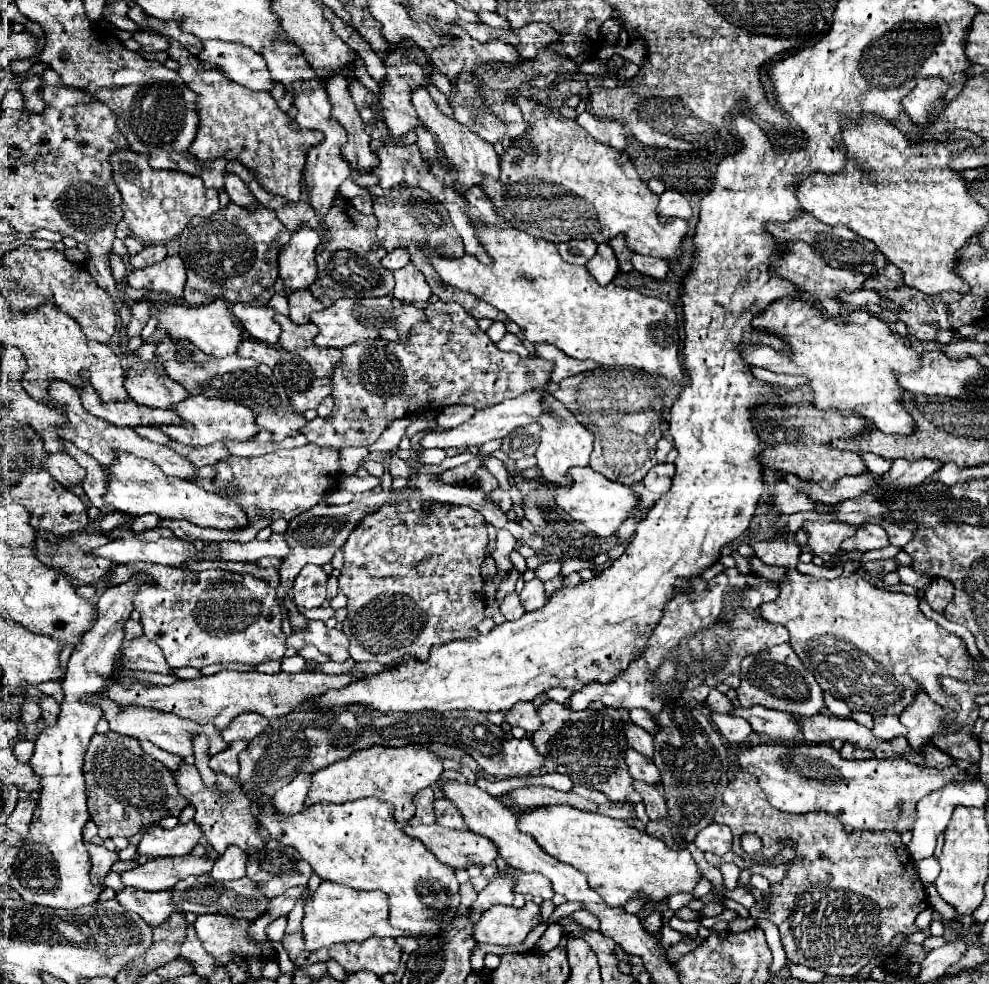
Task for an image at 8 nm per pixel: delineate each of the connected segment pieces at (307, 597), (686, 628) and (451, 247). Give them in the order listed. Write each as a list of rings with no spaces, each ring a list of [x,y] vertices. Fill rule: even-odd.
[[[304,566],[292,586],[292,600],[298,608],[318,608],[326,600],[328,574],[320,566]]]
[[[728,568],[722,574],[718,574],[712,580],[702,580],[702,578],[694,578],[692,580],[692,590],[688,594],[676,592],[676,596],[666,602],[664,606],[664,618],[660,620],[660,624],[656,626],[652,638],[650,638],[650,648],[648,652],[644,652],[642,658],[634,660],[626,672],[622,672],[612,684],[588,684],[584,690],[574,692],[572,694],[572,710],[586,710],[590,706],[590,702],[600,700],[604,702],[604,706],[612,706],[612,708],[642,708],[646,710],[650,716],[660,714],[660,706],[664,706],[664,702],[668,698],[680,698],[682,690],[686,688],[696,688],[698,684],[708,684],[708,686],[716,686],[716,684],[728,684],[730,688],[738,688],[740,684],[740,662],[742,658],[746,658],[748,654],[758,654],[762,650],[772,648],[774,644],[782,644],[788,640],[786,632],[778,632],[778,634],[770,634],[770,630],[762,628],[762,618],[760,618],[760,604],[768,602],[768,600],[776,600],[778,598],[778,582],[774,580],[766,580],[762,576],[756,574],[746,574],[742,576],[738,572],[738,568]]]
[[[406,188],[402,196],[388,196],[388,198],[376,198],[374,200],[374,214],[378,218],[378,240],[380,244],[392,252],[398,246],[414,246],[408,248],[412,254],[414,266],[426,276],[426,282],[430,284],[432,292],[440,296],[440,276],[436,274],[432,262],[424,258],[424,250],[440,250],[440,254],[452,254],[452,258],[458,258],[464,252],[462,238],[452,228],[452,222],[448,218],[446,208],[432,198],[428,192],[420,188]]]

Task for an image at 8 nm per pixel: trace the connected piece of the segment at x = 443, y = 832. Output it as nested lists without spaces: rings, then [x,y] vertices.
[[[440,824],[430,826],[404,826],[404,832],[418,838],[440,862],[452,868],[468,868],[472,864],[486,866],[500,854],[490,838],[472,834],[470,830],[452,830]]]

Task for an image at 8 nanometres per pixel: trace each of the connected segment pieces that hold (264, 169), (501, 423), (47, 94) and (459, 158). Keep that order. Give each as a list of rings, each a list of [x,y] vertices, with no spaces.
[[[186,50],[180,52],[180,76],[188,88],[198,94],[200,130],[190,146],[190,154],[200,162],[214,158],[238,160],[260,182],[264,190],[274,196],[282,196],[286,202],[298,202],[300,198],[300,174],[304,170],[306,152],[302,130],[280,112],[276,100],[268,92],[254,92],[236,82],[230,82],[220,70],[206,70],[196,56]]]
[[[536,388],[536,390],[528,390],[524,394],[520,394],[520,398],[514,398],[514,400],[504,400],[502,404],[496,404],[492,408],[486,408],[486,410],[478,410],[468,422],[456,426],[456,428],[450,428],[450,430],[436,430],[436,432],[430,432],[426,434],[422,440],[420,440],[420,446],[422,448],[458,448],[458,450],[466,450],[470,446],[480,446],[484,442],[490,442],[490,440],[502,440],[508,432],[512,432],[514,428],[518,426],[524,426],[524,424],[532,424],[536,422],[542,414],[552,414],[552,408],[550,406],[544,406],[544,396],[546,396],[546,388]]]
[[[42,84],[40,86],[40,96],[46,102],[46,106],[56,106],[58,110],[64,110],[66,106],[74,106],[74,104],[88,104],[94,98],[76,90],[76,88],[66,88],[66,86],[52,86],[52,84]]]
[[[416,88],[416,90],[412,92],[412,104],[414,104],[416,112],[418,112],[418,118],[420,118],[420,120],[424,122],[424,126],[434,134],[436,142],[438,142],[438,144],[444,144],[444,148],[442,148],[444,157],[449,163],[450,168],[458,174],[458,180],[456,180],[458,184],[454,186],[456,192],[464,194],[464,192],[468,192],[468,190],[474,188],[474,186],[476,186],[476,188],[482,188],[480,184],[482,184],[482,178],[484,178],[484,176],[494,176],[494,178],[498,178],[498,174],[500,174],[500,156],[494,152],[494,146],[492,146],[492,144],[480,140],[476,134],[472,134],[472,132],[470,132],[466,126],[462,126],[460,122],[450,120],[450,118],[446,118],[446,116],[440,116],[440,110],[438,110],[436,102],[432,100],[432,96],[428,94],[426,88]]]

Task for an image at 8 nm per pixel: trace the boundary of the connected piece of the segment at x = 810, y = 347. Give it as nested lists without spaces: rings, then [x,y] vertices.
[[[784,298],[756,316],[754,324],[784,338],[792,346],[792,352],[778,354],[770,346],[744,348],[742,356],[752,366],[810,378],[814,404],[822,410],[852,410],[884,434],[908,436],[914,432],[914,418],[902,406],[904,388],[898,384],[896,374],[920,370],[920,356],[880,318],[856,310],[848,314],[848,320],[838,322],[822,318],[808,302]]]

